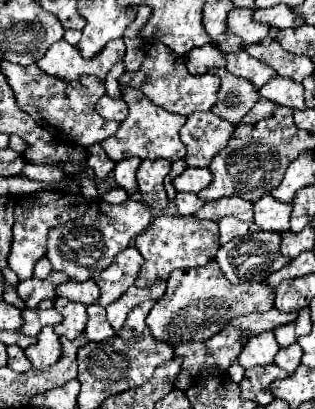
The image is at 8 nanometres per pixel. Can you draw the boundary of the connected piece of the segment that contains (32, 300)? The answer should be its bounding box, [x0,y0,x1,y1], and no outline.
[18,271,68,307]

